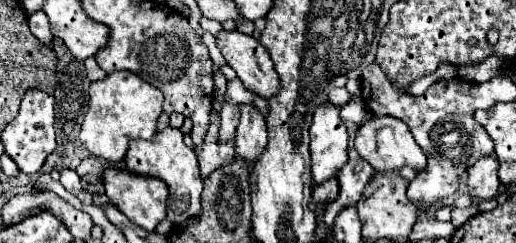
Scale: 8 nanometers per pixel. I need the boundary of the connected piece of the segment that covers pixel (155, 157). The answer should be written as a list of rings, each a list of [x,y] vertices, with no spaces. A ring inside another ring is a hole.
[[[166,128],[162,132],[156,132],[152,140],[134,138],[130,142],[128,154],[124,158],[130,172],[138,176],[156,176],[158,180],[164,180],[170,188],[168,196],[168,220],[174,224],[184,222],[186,218],[192,218],[200,212],[200,194],[202,194],[202,178],[198,170],[198,160],[194,148],[188,148],[184,144],[184,134],[180,128]]]

